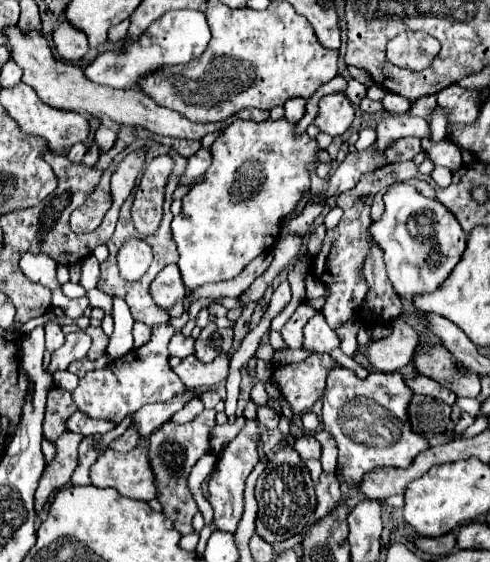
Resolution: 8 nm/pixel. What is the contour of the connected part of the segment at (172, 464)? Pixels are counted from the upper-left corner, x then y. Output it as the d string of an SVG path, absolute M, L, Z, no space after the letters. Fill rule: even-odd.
M204 409L196 419L192 419L190 423L178 425L172 421L166 421L160 429L156 429L150 435L150 465L152 471L156 475L156 487L158 487L158 499L164 507L164 515L172 519L174 529L180 531L182 535L186 533L194 533L192 527L192 517L198 511L186 479L190 475L190 469L194 467L196 459L206 455L210 451L208 447L208 437L210 437L210 429L216 425L216 411L214 409Z

